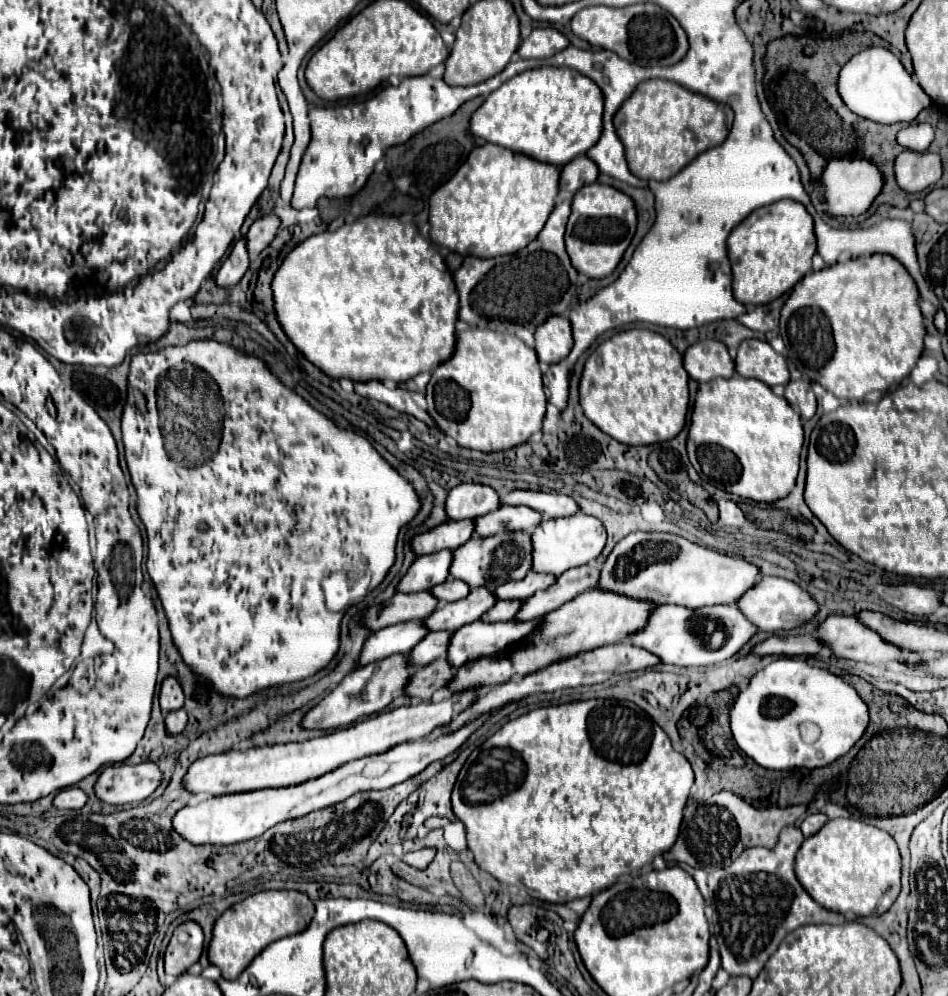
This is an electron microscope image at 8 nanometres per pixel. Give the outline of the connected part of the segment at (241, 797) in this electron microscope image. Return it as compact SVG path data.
M482 715L474 719L472 723L464 725L456 733L440 735L440 737L426 737L418 743L400 743L386 753L364 757L352 763L346 763L318 779L292 785L292 787L280 787L280 789L258 789L244 793L232 793L232 795L212 796L207 793L199 793L192 797L189 805L182 807L174 819L174 831L188 839L192 845L232 845L240 841L248 841L254 837L260 837L264 831L274 827L280 821L296 819L300 815L312 813L316 809L324 809L328 805L340 803L354 795L356 791L368 791L368 789L388 789L396 783L402 783L414 775L418 775L424 767L428 767L432 761L444 759L446 755L454 753L472 731L476 731L488 715Z

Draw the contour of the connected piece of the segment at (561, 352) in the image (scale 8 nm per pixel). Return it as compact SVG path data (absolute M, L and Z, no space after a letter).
M548 317L536 327L536 355L540 363L560 363L572 349L572 327L566 317Z

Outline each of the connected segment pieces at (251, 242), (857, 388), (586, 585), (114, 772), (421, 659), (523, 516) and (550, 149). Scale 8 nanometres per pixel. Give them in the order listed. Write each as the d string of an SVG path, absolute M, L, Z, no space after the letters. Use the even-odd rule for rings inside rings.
M264 215L258 221L254 221L252 227L250 227L250 231L246 233L248 253L250 255L252 253L258 255L262 249L266 249L272 243L276 231L278 231L278 225L280 225L280 221L274 215Z
M870 255L804 275L782 307L780 335L786 343L788 359L800 373L836 397L862 399L872 391L886 391L892 383L900 383L910 375L922 355L926 329L910 273L890 255Z
M592 565L574 567L572 571L566 571L564 575L560 575L556 579L556 583L552 587L548 587L544 591L536 591L536 595L528 597L524 601L524 607L520 607L520 611L516 613L516 619L520 619L520 621L536 619L536 617L542 617L542 615L562 607L564 603L568 603L582 591L596 587L598 577L600 577L600 569L596 569Z
M152 761L138 765L110 765L94 783L94 793L100 801L112 805L140 803L160 785L160 769Z
M440 631L440 633L428 633L410 653L408 659L412 659L412 669L422 667L432 663L434 659L446 657L446 649L450 643L450 633Z
M500 507L480 519L474 519L480 537L496 535L500 531L532 531L540 523L540 513L530 507Z
M538 67L512 77L508 83L492 91L488 99L474 111L470 119L470 133L498 147L530 155L532 159L538 159L542 163L562 167L570 159L584 155L588 147L596 145L602 131L602 111L604 111L604 95L600 87L592 83L592 79L568 67Z

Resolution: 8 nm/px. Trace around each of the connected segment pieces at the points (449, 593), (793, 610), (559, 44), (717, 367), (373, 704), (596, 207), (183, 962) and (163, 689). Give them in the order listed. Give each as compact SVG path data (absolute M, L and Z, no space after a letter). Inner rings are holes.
M448 577L444 583L436 585L430 589L432 595L436 595L436 599L440 601L458 601L458 599L464 599L468 595L468 585L464 581L458 581L458 579L452 579Z
M762 577L760 581L756 581L756 587L752 587L752 591L746 591L736 601L736 607L760 631L780 631L780 629L798 627L798 625L814 619L814 615L818 611L816 601L804 589L800 589L796 583L792 583L788 579L780 579L780 577Z
M554 27L534 29L518 47L522 59L546 59L568 47L568 39Z
M708 339L698 341L686 349L684 369L698 383L706 383L716 377L728 379L734 375L734 359L728 355L724 343Z
M392 655L384 661L376 661L370 663L358 671L352 671L350 675L346 675L336 689L332 689L316 707L312 707L300 721L300 725L304 729L340 729L340 727L348 727L352 723L356 723L358 719L370 717L378 711L382 711L384 707L388 707L394 699L396 693L400 693L406 683L408 683L408 661L406 655Z
M602 183L584 185L574 195L572 201L572 215L568 219L564 235L566 251L578 273L592 279L602 279L616 269L616 265L620 263L624 251L632 241L634 231L636 231L636 207L628 195Z
M186 921L178 925L164 955L166 973L176 977L186 973L186 969L200 959L202 945L204 945L204 933L198 923Z
M166 677L160 685L160 705L162 705L162 711L168 713L168 711L174 711L178 707L184 705L184 693L182 693L182 687L178 683L176 677Z

